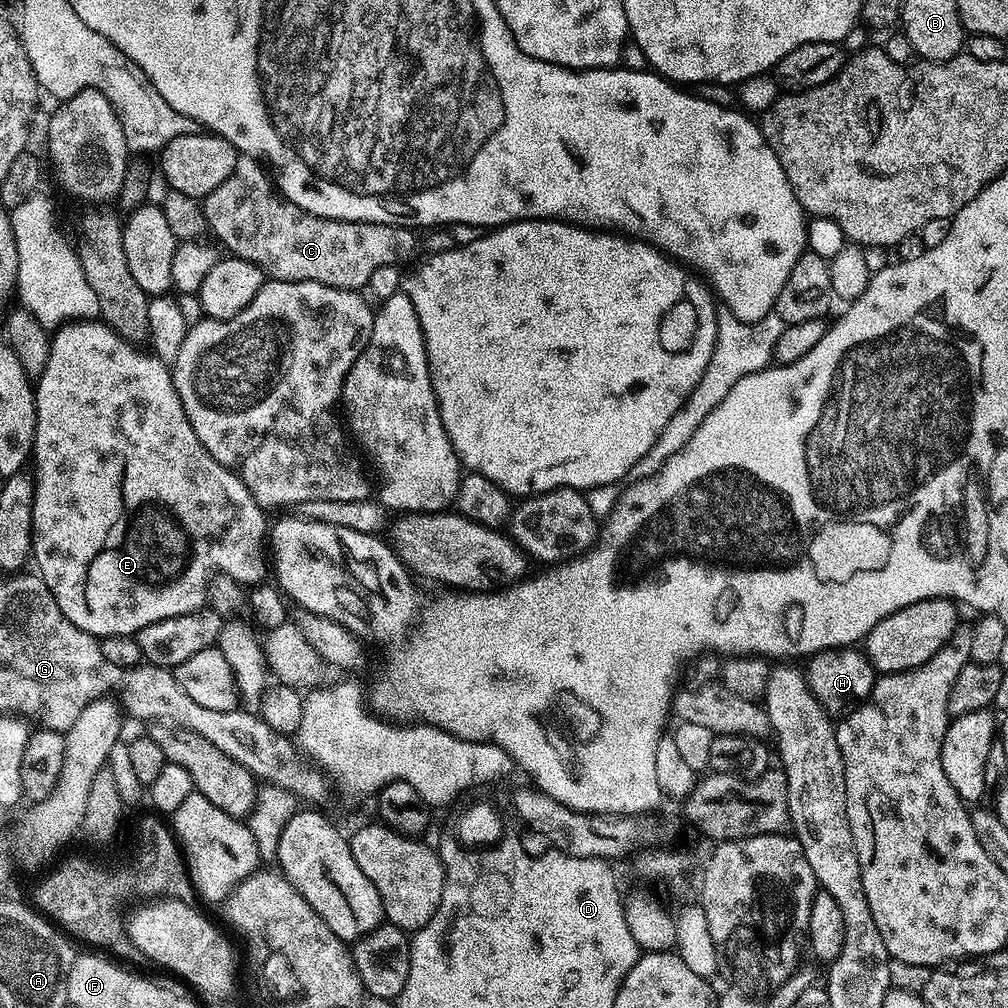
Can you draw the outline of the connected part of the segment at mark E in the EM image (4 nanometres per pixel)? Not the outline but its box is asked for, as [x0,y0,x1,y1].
[31,320,270,636]

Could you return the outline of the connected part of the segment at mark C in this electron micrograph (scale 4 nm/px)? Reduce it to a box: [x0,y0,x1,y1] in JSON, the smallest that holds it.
[202,154,418,290]

